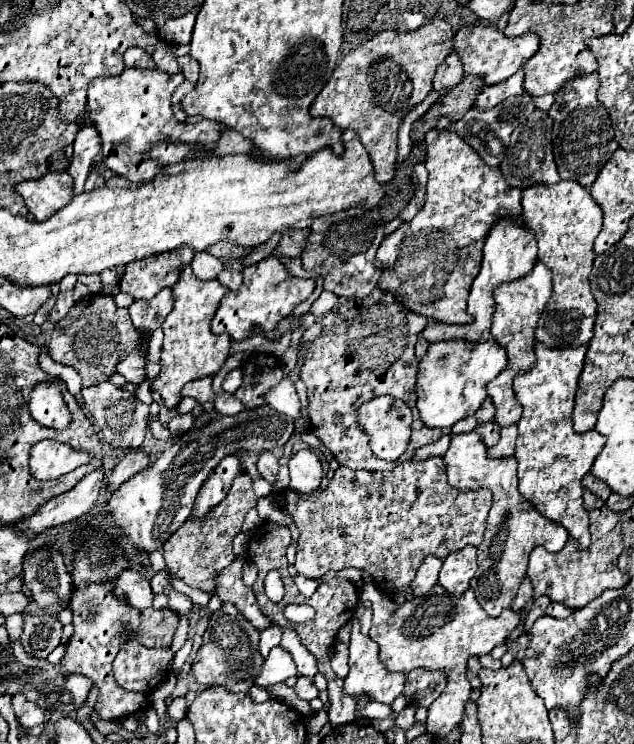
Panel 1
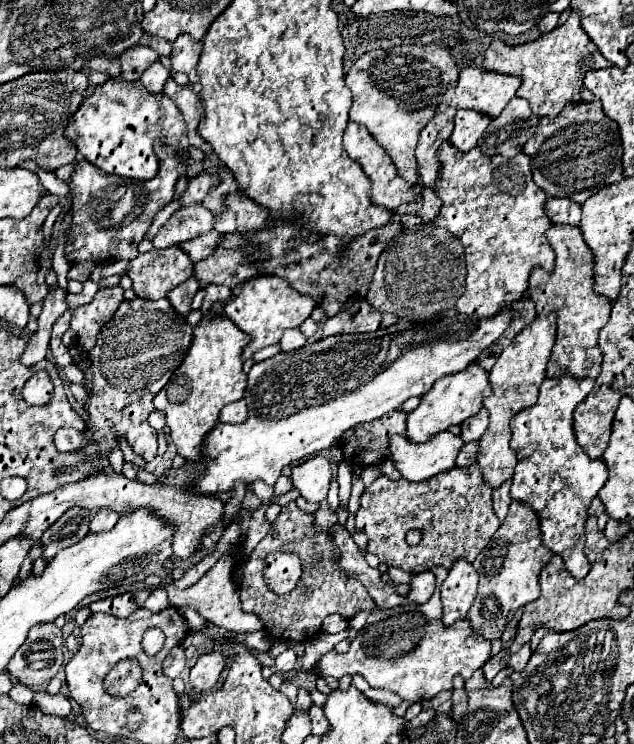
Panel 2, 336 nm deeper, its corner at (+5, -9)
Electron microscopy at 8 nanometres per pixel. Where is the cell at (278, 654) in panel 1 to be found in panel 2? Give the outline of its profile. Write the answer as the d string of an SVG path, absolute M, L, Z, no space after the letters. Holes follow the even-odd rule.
M439 590L427 604L401 604L389 610L371 612L367 624L357 632L347 654L327 652L323 654L315 670L321 678L343 674L361 674L373 688L385 688L399 694L403 700L419 702L437 696L443 690L451 690L451 680L461 676L471 678L491 658L491 642L471 630L467 620L459 620L453 626L445 626L439 608Z

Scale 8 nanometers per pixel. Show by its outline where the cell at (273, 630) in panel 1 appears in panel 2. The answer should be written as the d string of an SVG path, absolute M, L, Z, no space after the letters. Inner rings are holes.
M289 648L289 650L281 652L281 654L275 658L273 672L285 674L285 672L289 672L289 670L293 670L293 668L295 668L295 662L297 662L297 656L295 656L295 652Z

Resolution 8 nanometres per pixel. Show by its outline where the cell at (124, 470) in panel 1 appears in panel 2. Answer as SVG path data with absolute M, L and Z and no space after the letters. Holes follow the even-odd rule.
M99 508L99 512L97 512L95 518L91 520L91 532L111 530L117 520L119 520L119 514L117 514L117 512L111 512L109 508Z

